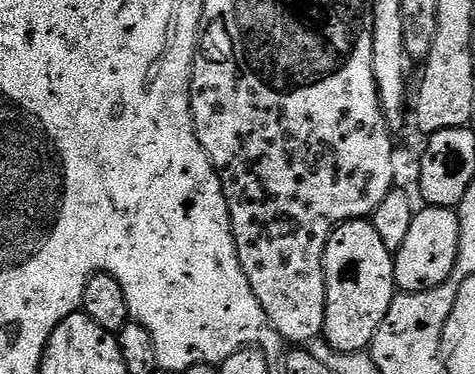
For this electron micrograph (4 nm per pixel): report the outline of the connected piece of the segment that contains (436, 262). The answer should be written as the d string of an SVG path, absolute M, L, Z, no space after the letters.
M422 206L414 214L403 245L393 256L393 282L398 292L423 293L443 285L455 269L459 253L459 217L452 207Z

